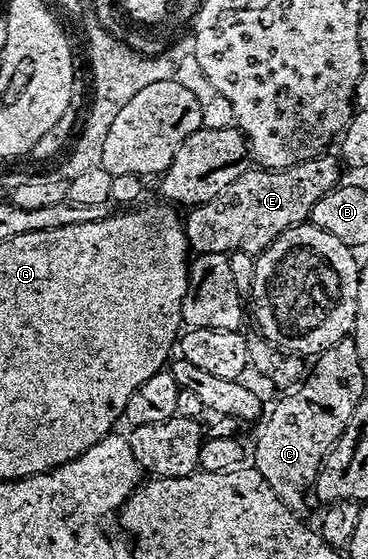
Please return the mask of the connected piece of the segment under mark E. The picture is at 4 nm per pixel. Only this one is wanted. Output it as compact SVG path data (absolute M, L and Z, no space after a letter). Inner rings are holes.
M325 152L315 158L307 158L306 161L285 170L241 169L236 178L230 184L226 184L226 188L219 196L208 202L199 202L197 206L191 207L185 213L188 215L182 218L182 225L189 247L200 256L224 254L235 250L242 250L251 256L259 254L287 226L296 226L305 221L319 198L337 187L341 181L339 165L341 166L341 163L335 153Z

